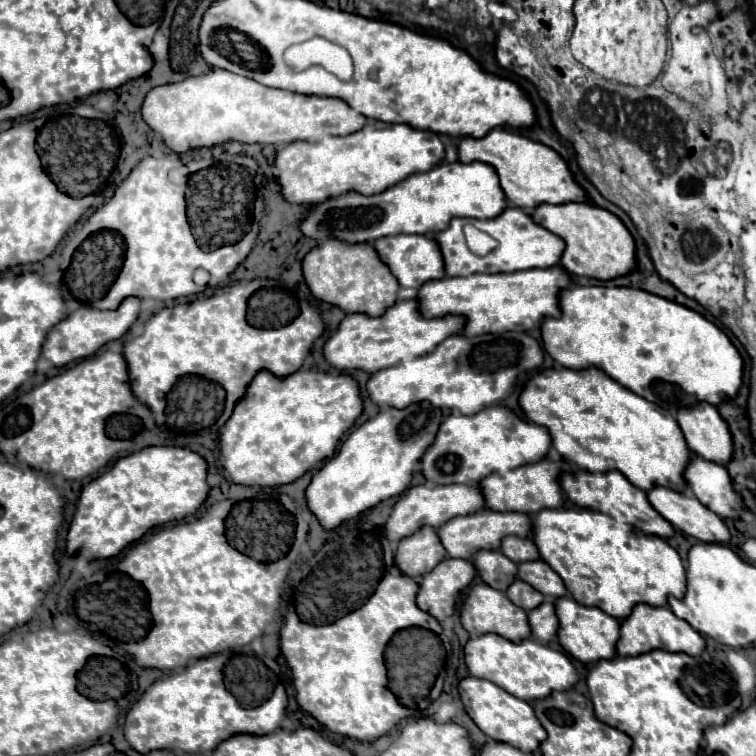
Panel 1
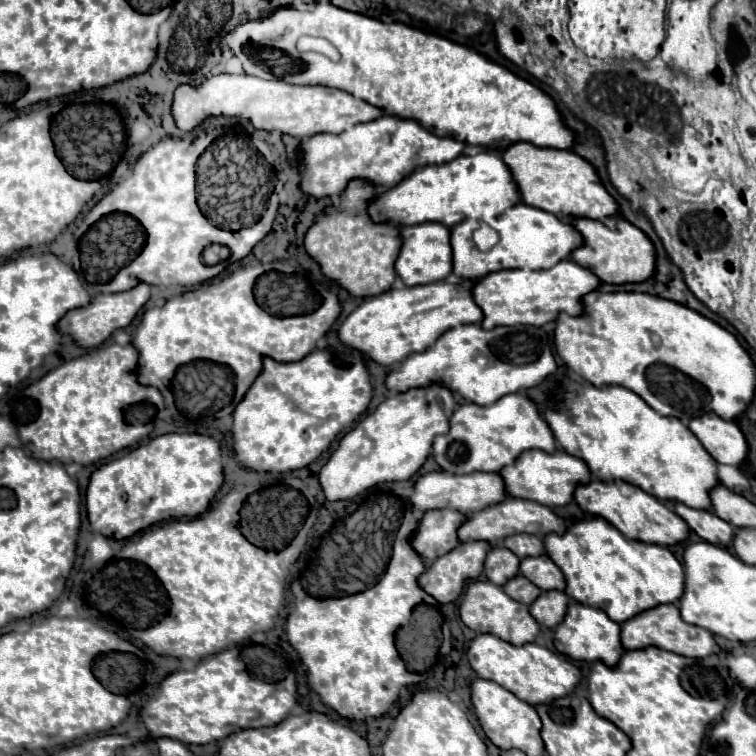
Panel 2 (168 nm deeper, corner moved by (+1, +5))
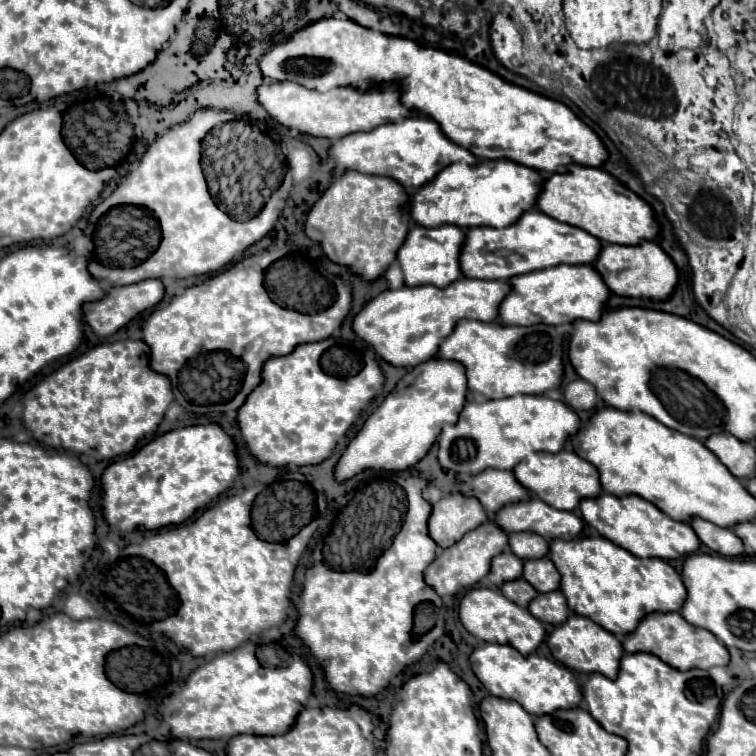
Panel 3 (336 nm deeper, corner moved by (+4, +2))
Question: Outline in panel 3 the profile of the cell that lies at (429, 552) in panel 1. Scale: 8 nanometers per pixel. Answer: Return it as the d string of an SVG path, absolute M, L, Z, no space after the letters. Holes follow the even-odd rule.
M451 494L449 498L441 498L433 504L429 536L437 542L437 546L449 548L483 522L487 522L487 514L475 498Z

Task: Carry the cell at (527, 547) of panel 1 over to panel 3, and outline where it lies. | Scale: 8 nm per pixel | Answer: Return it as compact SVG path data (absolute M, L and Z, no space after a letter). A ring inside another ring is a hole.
M519 532L519 534L511 534L509 536L509 550L521 558L543 558L549 550L547 542L539 536L539 534L531 534L531 532Z

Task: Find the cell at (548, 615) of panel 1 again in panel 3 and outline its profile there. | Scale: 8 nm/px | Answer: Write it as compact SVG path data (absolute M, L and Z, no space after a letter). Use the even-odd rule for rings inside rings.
M555 590L555 592L547 592L547 594L539 594L531 604L529 604L529 612L545 624L563 624L567 620L567 616L571 614L565 596Z

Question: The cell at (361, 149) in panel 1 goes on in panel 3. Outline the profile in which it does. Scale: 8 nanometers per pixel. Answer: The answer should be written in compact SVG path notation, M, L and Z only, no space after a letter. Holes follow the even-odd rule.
M409 116L391 124L383 124L371 132L347 134L329 146L329 160L335 162L333 178L343 176L349 170L357 170L363 174L389 176L397 180L405 188L419 188L427 184L443 166L451 162L475 164L477 158L463 146L457 146L449 138L443 136L437 122L427 116Z

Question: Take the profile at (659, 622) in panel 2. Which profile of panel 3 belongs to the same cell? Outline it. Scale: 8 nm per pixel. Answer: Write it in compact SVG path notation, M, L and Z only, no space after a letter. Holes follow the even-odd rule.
M651 612L651 614L647 614L631 634L623 636L623 648L627 652L655 654L663 662L667 662L669 666L675 666L677 670L691 670L691 668L707 670L713 666L727 666L729 664L727 648L709 630L689 624L679 612Z

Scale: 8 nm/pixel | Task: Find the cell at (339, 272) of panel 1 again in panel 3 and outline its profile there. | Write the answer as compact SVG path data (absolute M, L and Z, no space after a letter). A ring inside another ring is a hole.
M345 172L335 178L305 222L305 234L319 242L325 256L339 266L347 266L351 274L361 276L365 282L375 282L393 264L407 228L409 208L403 186L393 178L361 172Z

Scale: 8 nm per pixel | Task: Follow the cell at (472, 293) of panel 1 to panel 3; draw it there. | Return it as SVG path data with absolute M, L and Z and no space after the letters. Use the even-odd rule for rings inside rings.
M589 264L577 266L553 266L537 272L527 272L509 278L511 292L503 298L499 306L501 326L533 326L533 324L569 324L573 320L597 322L601 318L605 300L609 298L609 288L601 280L599 272Z

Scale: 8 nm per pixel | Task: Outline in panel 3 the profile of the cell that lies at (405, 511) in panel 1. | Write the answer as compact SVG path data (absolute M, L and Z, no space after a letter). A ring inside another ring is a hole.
M485 470L483 474L475 474L471 480L459 482L457 492L467 498L477 498L489 516L503 504L529 500L531 496L529 490L515 480L513 472L507 470Z

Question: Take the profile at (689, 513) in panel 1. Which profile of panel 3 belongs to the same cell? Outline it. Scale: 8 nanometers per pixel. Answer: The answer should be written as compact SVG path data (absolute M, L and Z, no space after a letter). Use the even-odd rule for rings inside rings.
M693 518L691 528L699 536L699 540L713 552L723 554L723 556L741 556L743 554L743 542L729 528L719 528L703 518Z

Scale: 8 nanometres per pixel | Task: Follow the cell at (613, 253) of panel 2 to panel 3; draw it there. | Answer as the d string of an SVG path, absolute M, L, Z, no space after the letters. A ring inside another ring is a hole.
M641 240L633 246L623 244L605 244L593 264L601 274L603 282L613 294L631 296L631 298L651 298L665 300L677 284L677 270L673 260L651 240Z

